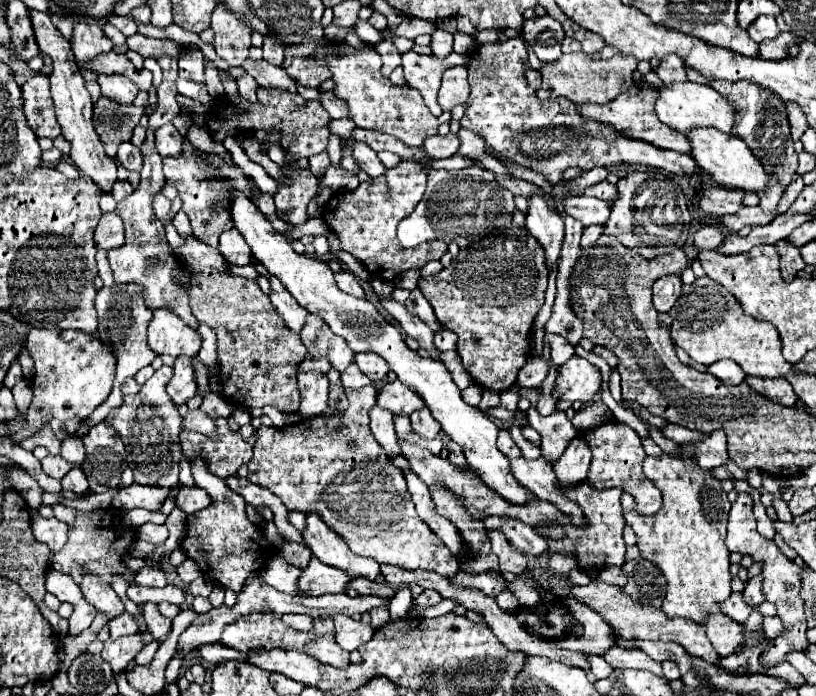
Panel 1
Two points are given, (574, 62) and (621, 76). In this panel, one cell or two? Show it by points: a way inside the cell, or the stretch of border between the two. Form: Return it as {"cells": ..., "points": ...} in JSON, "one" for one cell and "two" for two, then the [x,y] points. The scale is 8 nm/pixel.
{"cells":"one","points":[[609,84]]}

